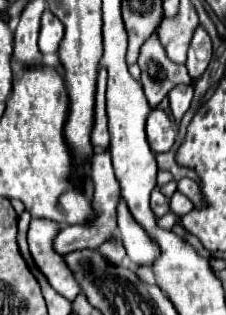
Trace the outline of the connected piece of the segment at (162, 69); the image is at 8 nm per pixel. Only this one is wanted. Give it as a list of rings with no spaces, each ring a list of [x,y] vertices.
[[[152,35],[150,41],[144,43],[144,49],[140,51],[140,59],[138,65],[142,69],[142,77],[140,83],[144,87],[148,105],[152,109],[156,109],[160,105],[160,101],[180,83],[184,85],[192,85],[192,79],[188,77],[188,71],[184,65],[172,63],[166,53],[164,47],[158,41],[158,35]]]

